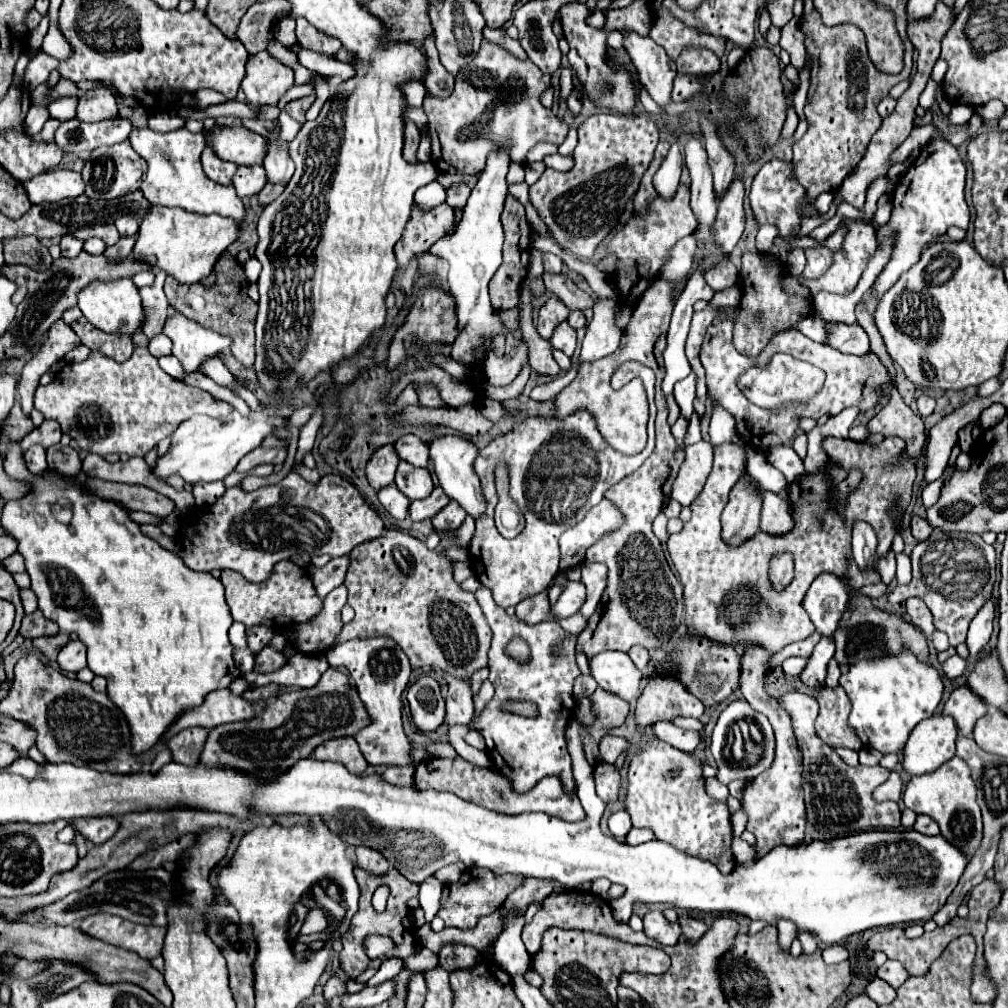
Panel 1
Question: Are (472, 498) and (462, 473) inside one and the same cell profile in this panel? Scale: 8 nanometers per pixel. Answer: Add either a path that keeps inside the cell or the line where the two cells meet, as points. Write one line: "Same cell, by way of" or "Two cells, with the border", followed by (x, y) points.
Same cell, by way of (468, 486)

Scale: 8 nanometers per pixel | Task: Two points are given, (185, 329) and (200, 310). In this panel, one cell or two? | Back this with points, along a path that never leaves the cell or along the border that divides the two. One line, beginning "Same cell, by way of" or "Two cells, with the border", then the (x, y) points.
Two cells, with the border (172, 311), (183, 314), (188, 320), (193, 320), (196, 324), (203, 326), (203, 329), (213, 330), (215, 333), (231, 338), (229, 351)

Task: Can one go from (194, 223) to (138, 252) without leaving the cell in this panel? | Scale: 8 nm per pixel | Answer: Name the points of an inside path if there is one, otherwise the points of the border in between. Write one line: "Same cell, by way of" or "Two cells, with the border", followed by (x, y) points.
Same cell, by way of (171, 244)

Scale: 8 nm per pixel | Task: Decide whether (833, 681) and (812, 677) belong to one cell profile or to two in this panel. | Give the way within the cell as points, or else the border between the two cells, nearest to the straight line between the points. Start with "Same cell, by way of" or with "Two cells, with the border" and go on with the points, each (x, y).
Two cells, with the border (826, 687), (825, 680), (827, 676), (827, 667), (830, 660), (833, 658)

